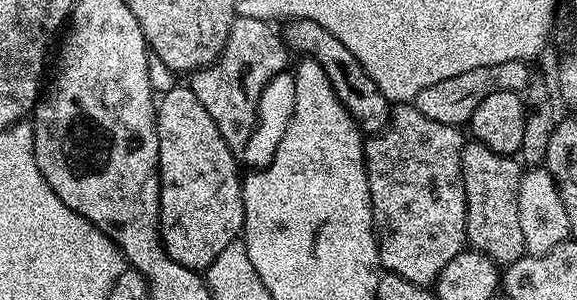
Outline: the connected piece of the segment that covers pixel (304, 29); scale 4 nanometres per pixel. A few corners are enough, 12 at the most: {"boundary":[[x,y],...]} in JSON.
{"boundary":[[294,18],[286,47],[314,58],[366,135],[390,125],[391,104],[323,24]]}

